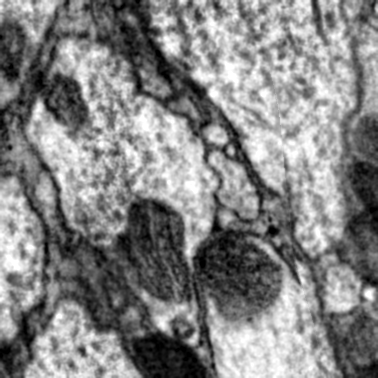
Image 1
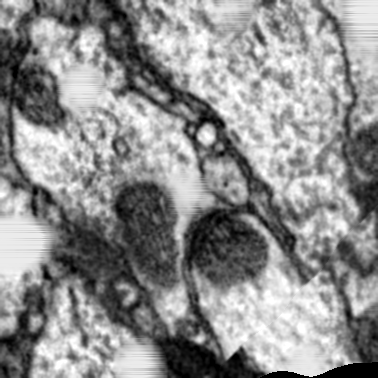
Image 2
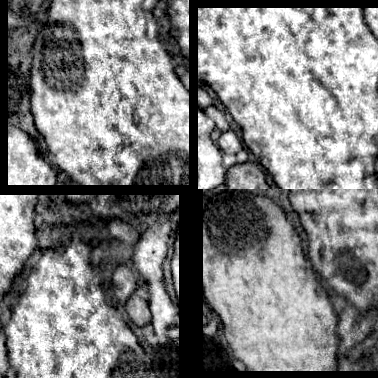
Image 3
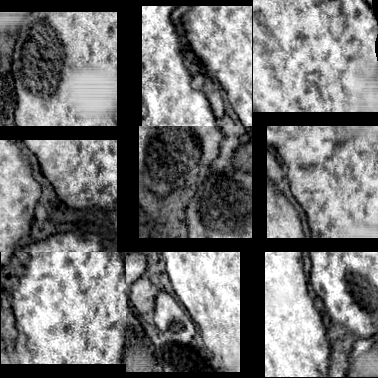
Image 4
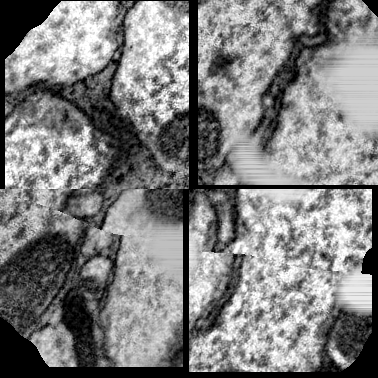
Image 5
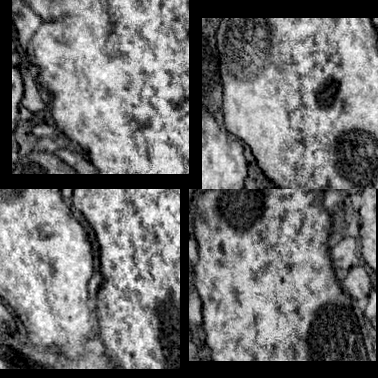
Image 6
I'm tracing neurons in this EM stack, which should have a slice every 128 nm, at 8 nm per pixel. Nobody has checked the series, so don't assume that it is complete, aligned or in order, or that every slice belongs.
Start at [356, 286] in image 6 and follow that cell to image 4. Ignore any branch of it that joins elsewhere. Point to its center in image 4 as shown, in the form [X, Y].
[142, 298]

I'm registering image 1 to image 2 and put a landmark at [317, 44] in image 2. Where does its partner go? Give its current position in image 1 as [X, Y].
[339, 39]

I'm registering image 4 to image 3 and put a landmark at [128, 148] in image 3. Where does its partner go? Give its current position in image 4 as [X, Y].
[111, 166]

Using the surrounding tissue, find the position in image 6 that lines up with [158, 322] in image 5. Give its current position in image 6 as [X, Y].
[69, 304]

